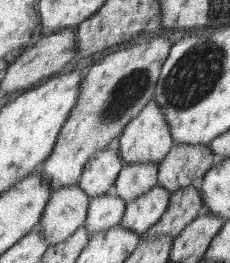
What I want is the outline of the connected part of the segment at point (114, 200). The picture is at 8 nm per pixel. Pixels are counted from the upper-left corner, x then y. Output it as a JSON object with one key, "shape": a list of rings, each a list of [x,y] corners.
{"shape":[[[114,191],[91,201],[88,213],[88,221],[85,225],[90,232],[90,239],[96,234],[102,234],[112,230],[112,227],[120,224],[127,211],[127,202],[116,195]]]}

